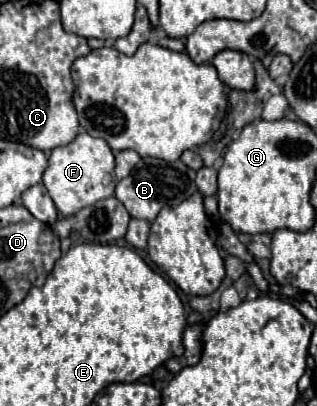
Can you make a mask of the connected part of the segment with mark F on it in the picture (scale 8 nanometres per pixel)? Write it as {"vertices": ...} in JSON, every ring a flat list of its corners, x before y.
{"vertices":[[79,132,71,144,51,150,49,166,43,172,43,184,49,196,53,198,55,208,63,216,75,216,81,208,87,208,103,198,113,196,117,184,113,168,115,168,115,160,109,144,101,138,89,136,87,132]]}

